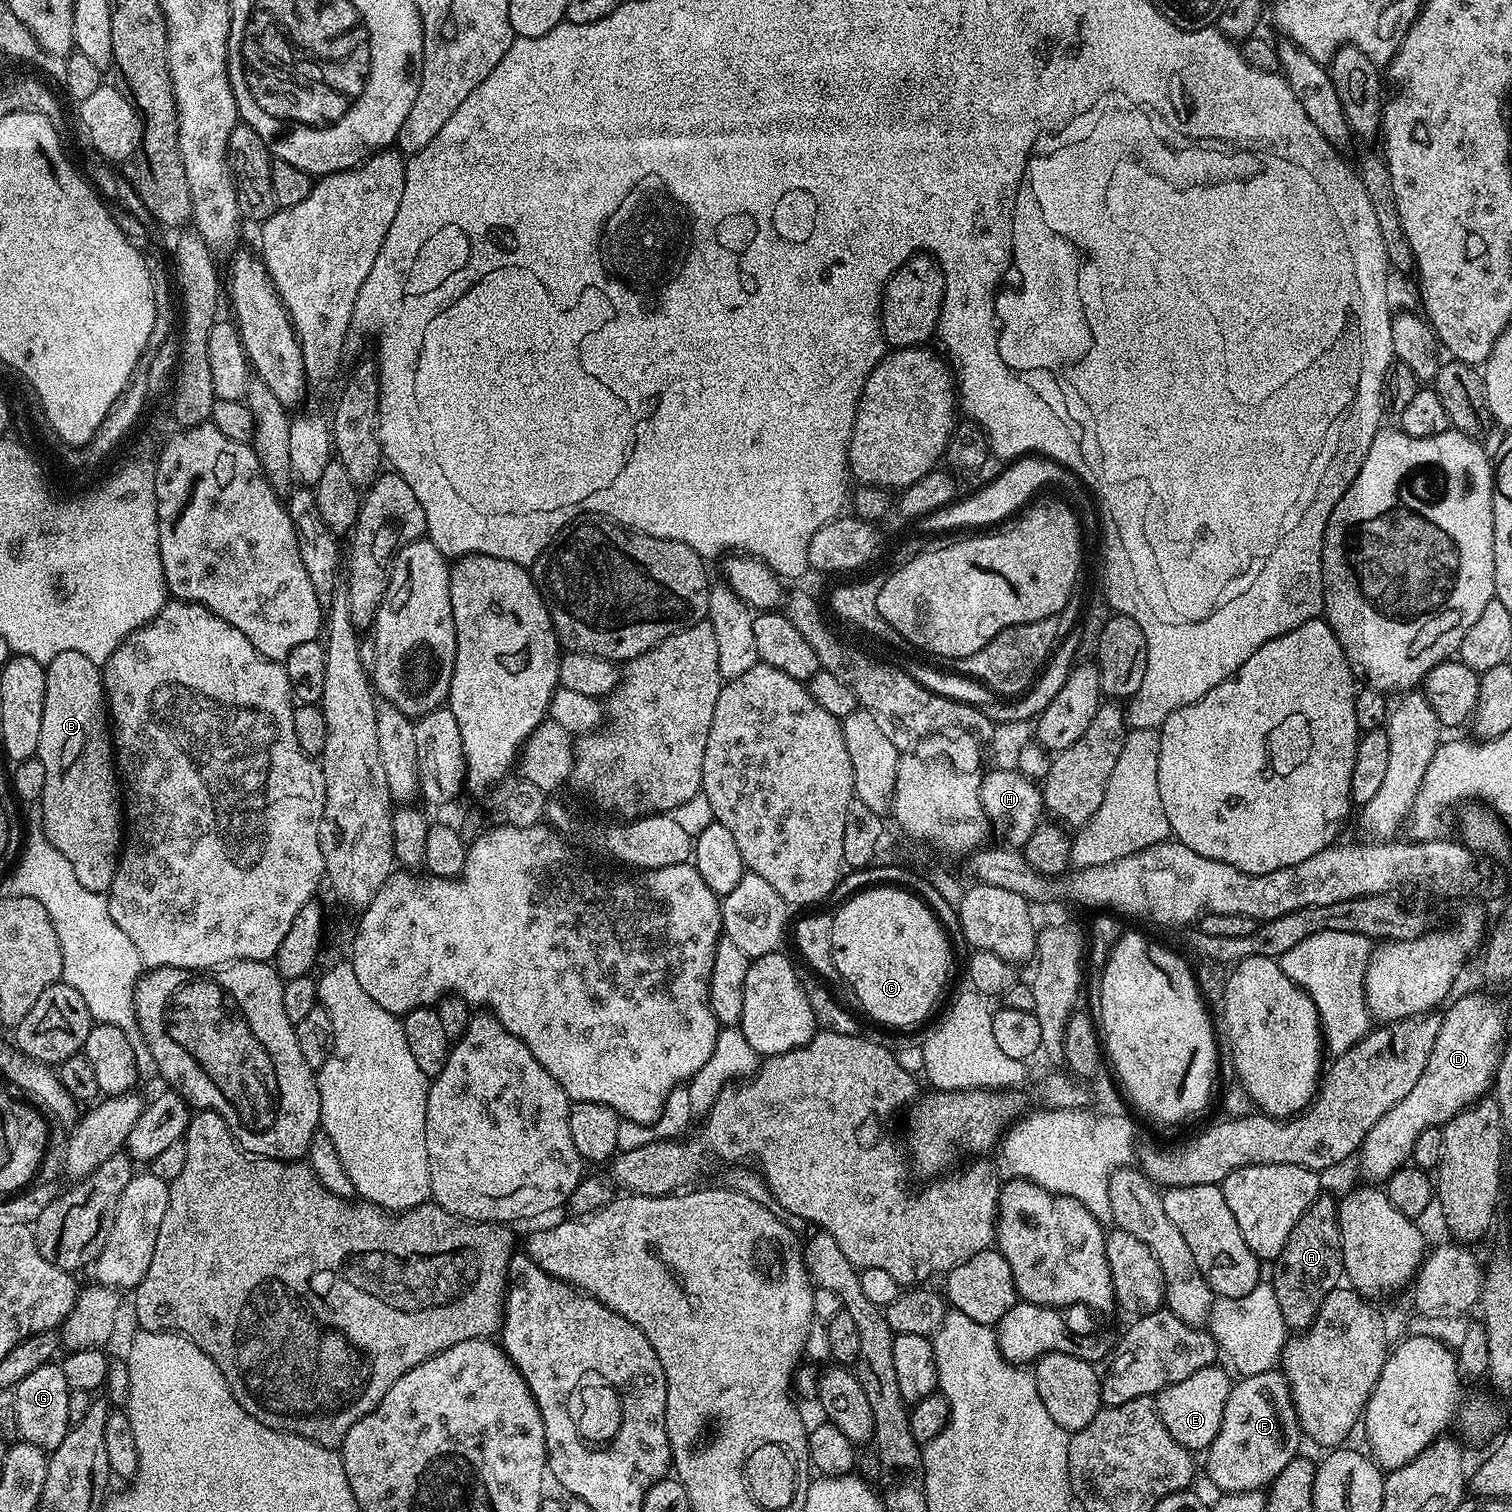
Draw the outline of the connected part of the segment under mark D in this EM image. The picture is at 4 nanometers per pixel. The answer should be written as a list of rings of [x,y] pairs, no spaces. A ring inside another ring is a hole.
[[[1472,992],[1469,996],[1460,996],[1456,1001],[1451,1001],[1452,1006],[1448,1013],[1443,1013],[1438,1038],[1434,1041],[1434,1048],[1430,1052],[1429,1061],[1422,1072],[1421,1078],[1410,1089],[1410,1094],[1402,1098],[1397,1105],[1386,1111],[1382,1118],[1370,1127],[1365,1140],[1358,1151],[1359,1175],[1368,1182],[1384,1182],[1393,1176],[1399,1168],[1405,1167],[1411,1161],[1414,1141],[1422,1130],[1438,1128],[1453,1120],[1463,1108],[1475,1104],[1485,1095],[1484,1092],[1493,1087],[1496,1079],[1496,1067],[1500,1061],[1500,1049],[1504,1047],[1506,1029],[1504,1029],[1504,1016],[1500,1008],[1488,996],[1480,992]]]

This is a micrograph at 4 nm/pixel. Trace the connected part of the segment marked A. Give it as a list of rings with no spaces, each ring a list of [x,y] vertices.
[[[1321,1194],[1308,1207],[1306,1214],[1298,1218],[1294,1230],[1290,1230],[1290,1238],[1286,1238],[1282,1254],[1274,1261],[1273,1268],[1276,1269],[1272,1272],[1270,1283],[1274,1298],[1282,1310],[1284,1327],[1293,1333],[1303,1334],[1316,1321],[1322,1302],[1326,1302],[1326,1294],[1341,1287],[1344,1276],[1338,1200],[1335,1195]]]

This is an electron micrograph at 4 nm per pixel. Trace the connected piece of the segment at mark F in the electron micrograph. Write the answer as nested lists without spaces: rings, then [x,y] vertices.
[[[1273,1370],[1237,1379],[1230,1390],[1230,1398],[1226,1398],[1226,1410],[1222,1410],[1218,1438],[1214,1438],[1212,1445],[1206,1449],[1208,1476],[1221,1493],[1267,1489],[1272,1479],[1286,1467],[1286,1462],[1290,1462],[1301,1451],[1300,1440],[1300,1423],[1292,1405],[1292,1391],[1283,1371]]]

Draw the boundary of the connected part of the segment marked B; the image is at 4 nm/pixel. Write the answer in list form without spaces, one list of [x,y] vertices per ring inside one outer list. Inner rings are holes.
[[[62,650],[62,654],[48,661],[44,673],[46,674],[46,702],[42,706],[42,734],[38,734],[36,756],[42,762],[42,766],[46,766],[46,790],[42,790],[42,798],[38,802],[38,809],[40,808],[38,824],[44,829],[46,838],[52,843],[54,850],[59,850],[66,857],[66,862],[70,862],[78,882],[82,882],[86,890],[107,893],[108,887],[114,882],[116,861],[119,860],[122,851],[122,784],[118,779],[118,769],[114,763],[114,741],[110,731],[110,713],[104,694],[102,668],[101,665],[90,662],[86,654],[78,654],[78,650]]]

